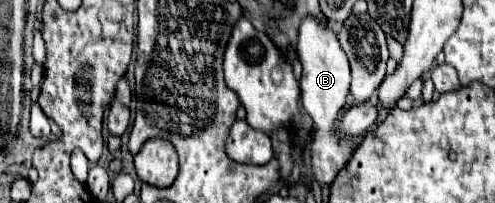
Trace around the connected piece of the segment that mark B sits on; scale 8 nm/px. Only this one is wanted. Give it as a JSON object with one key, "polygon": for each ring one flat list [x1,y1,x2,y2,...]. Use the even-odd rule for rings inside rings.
{"polygon":[[305,16,299,26,299,36,297,36,297,52,299,60,303,64,303,74,301,74,301,100,303,108,307,114,313,118,313,132,315,140,311,144,311,156,313,156,313,170,315,178,321,186,327,186,333,182,337,176,337,170,345,166,353,152,353,144,349,138,341,138,337,134,337,116,341,108,347,102,349,94,349,60,345,58,345,52,341,50,341,42,337,38,337,32,329,28,327,22,323,22,317,16]]}

